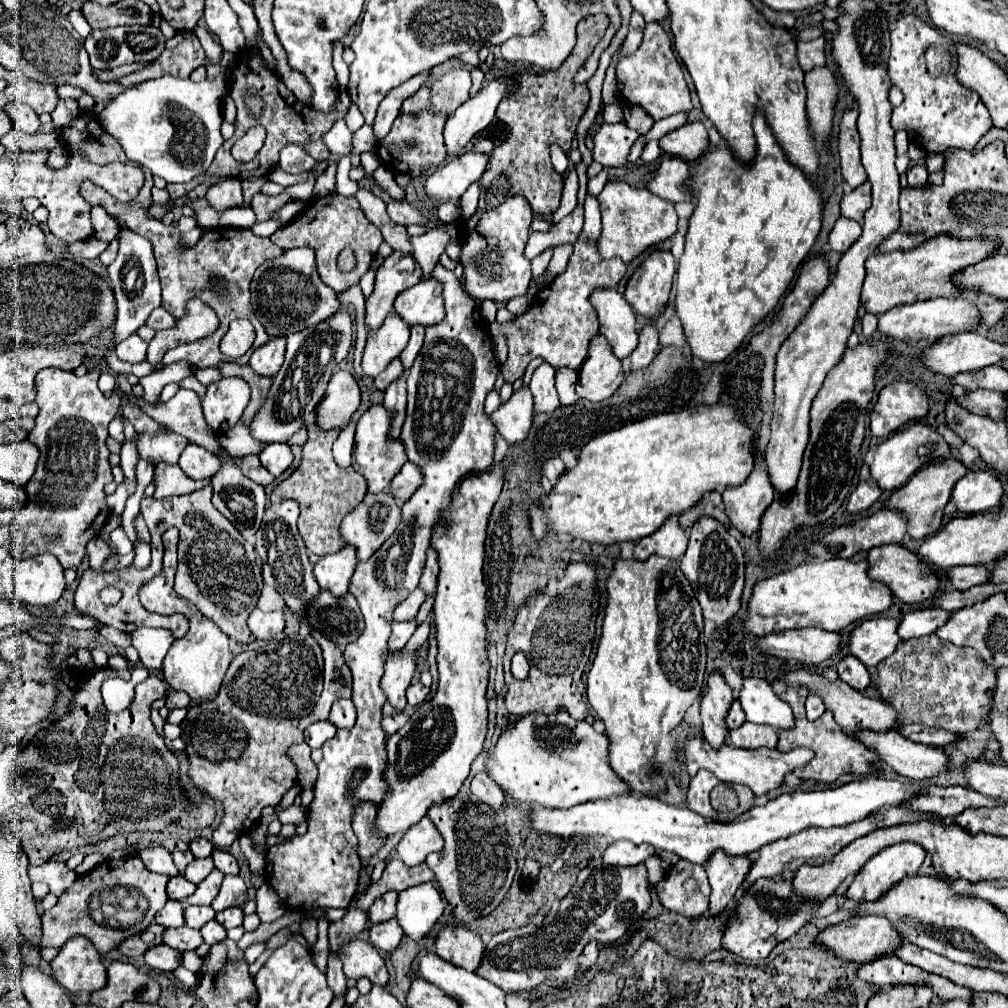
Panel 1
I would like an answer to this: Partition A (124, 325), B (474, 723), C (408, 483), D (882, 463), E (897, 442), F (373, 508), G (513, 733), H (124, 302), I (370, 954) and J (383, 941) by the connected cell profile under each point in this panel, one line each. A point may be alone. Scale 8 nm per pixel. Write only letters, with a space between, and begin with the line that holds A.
A H
B
C
D E
F
G
I
J

